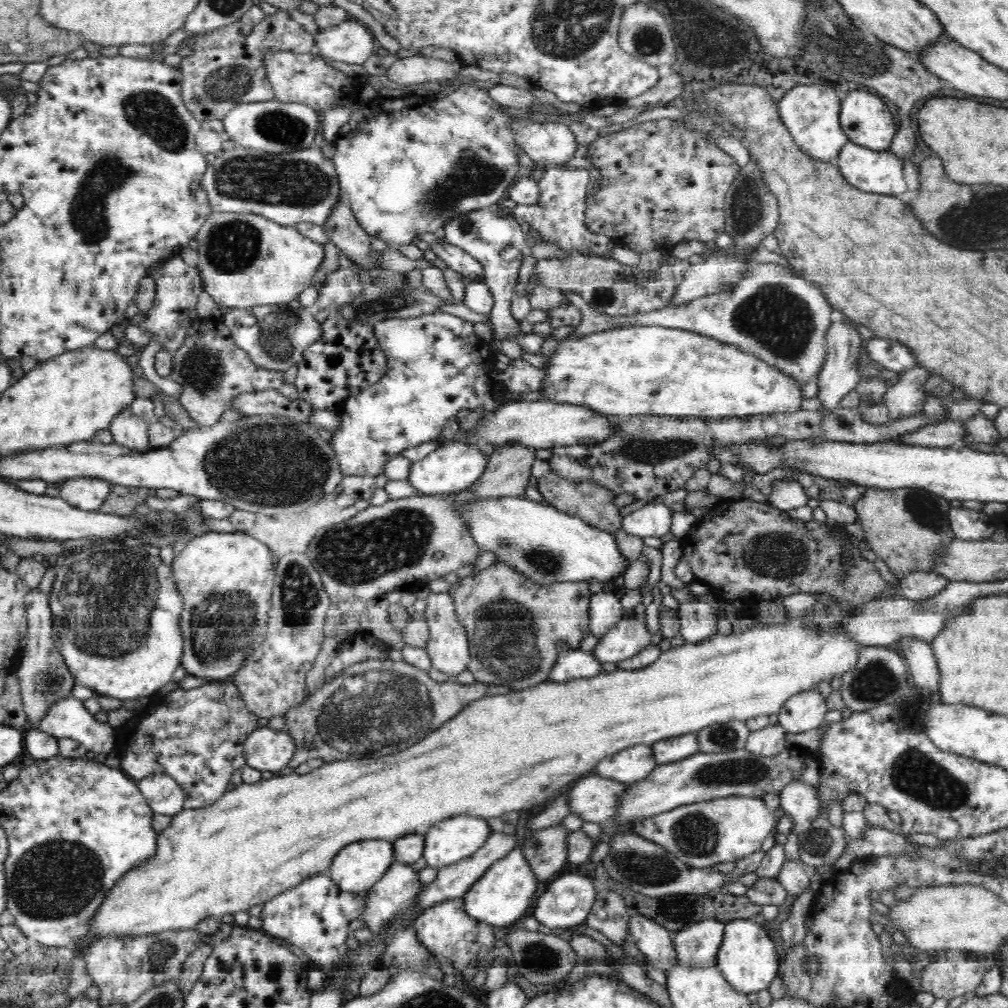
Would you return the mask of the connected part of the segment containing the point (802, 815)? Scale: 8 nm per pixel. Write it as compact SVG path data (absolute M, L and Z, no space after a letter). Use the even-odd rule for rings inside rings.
M802 781L788 783L779 793L779 812L793 820L791 833L802 836L819 814L819 798L814 786Z

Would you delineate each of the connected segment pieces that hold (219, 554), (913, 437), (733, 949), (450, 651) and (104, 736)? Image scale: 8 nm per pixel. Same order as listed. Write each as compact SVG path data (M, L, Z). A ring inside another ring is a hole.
M207 532L190 540L171 564L177 589L183 598L181 629L183 655L181 665L188 675L204 680L218 681L233 676L241 670L246 659L258 650L266 638L266 622L270 612L272 588L274 588L275 563L273 554L264 542L246 532Z
M950 419L936 425L924 425L912 432L894 437L889 442L946 448L958 446L965 436L963 422L960 419Z
M755 919L733 920L725 923L725 933L717 952L716 966L738 992L760 993L761 990L768 989L781 968L776 947L768 930L758 925Z
M430 593L426 599L425 619L429 626L429 639L425 651L430 657L434 670L440 670L453 679L469 666L469 637L466 629L457 619L456 605L452 593Z
M72 696L54 702L48 714L38 722L37 729L56 738L78 740L88 751L108 756L115 748L115 729L97 722L84 707L84 702Z

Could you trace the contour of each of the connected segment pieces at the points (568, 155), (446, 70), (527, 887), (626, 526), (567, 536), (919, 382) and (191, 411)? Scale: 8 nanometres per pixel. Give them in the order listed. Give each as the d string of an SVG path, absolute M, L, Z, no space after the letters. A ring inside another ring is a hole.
M518 117L513 120L513 128L520 128L516 143L525 149L538 168L563 165L574 156L578 146L573 132L563 123Z
M412 55L399 58L387 69L386 74L392 82L413 88L422 82L449 81L456 78L464 67L458 58L447 62L434 57Z
M519 848L512 849L504 858L497 860L486 872L469 886L465 900L465 912L474 919L493 926L505 926L519 921L532 907L541 885L529 861Z
M667 502L647 505L637 509L623 518L621 529L626 534L640 538L664 536L671 527L672 511Z
M476 497L460 505L457 514L478 548L498 554L506 566L535 583L578 583L590 578L608 582L628 568L628 560L620 554L614 536L605 529L526 497Z
M916 366L898 376L898 382L890 385L881 400L891 420L904 420L923 412L924 398L929 394L924 384L931 375L927 368Z
M193 315L186 324L184 344L174 352L171 375L174 382L180 384L180 404L189 417L200 427L212 426L220 421L222 414L230 410L232 400L241 394L277 390L290 400L298 400L295 384L286 381L284 371L271 371L256 366L256 363L244 353L231 337L230 329L222 319L210 320Z

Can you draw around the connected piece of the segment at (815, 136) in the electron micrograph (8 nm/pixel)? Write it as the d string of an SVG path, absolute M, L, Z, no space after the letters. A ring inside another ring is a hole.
M806 84L806 86L796 86L788 90L777 103L779 115L791 132L794 142L804 153L818 162L835 162L841 148L849 141L839 120L841 100L842 94L838 98L836 90L826 84L810 84L810 86Z

